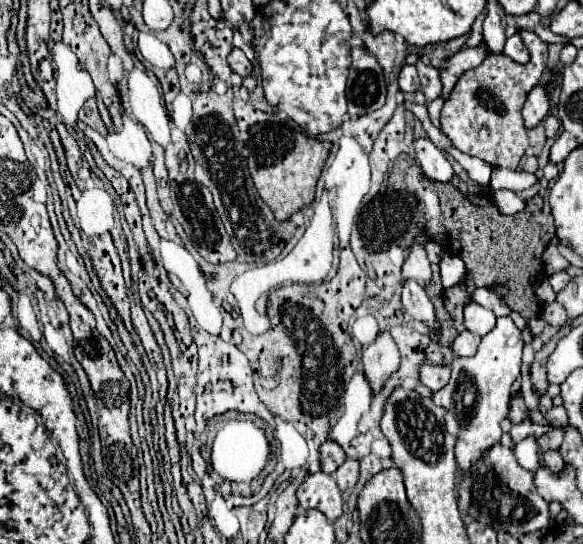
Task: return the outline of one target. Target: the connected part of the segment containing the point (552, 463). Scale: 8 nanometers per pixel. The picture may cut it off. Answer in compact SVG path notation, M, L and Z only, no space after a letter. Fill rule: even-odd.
M545 451L545 453L543 453L543 459L545 459L545 465L547 465L555 475L561 475L561 473L563 473L565 463L563 463L563 457L561 457L559 451Z

